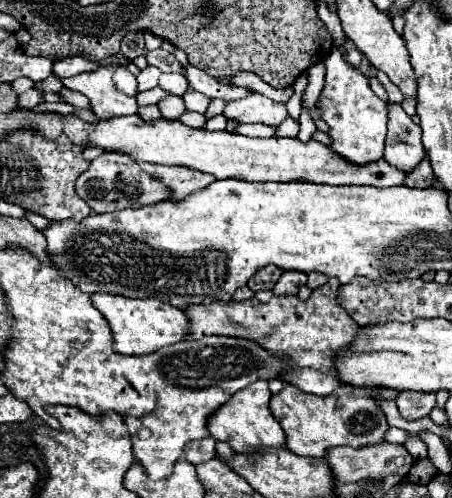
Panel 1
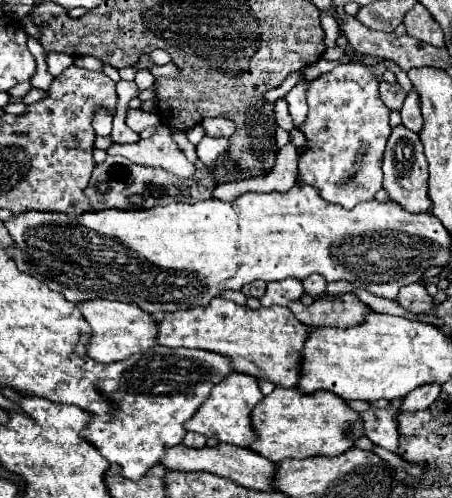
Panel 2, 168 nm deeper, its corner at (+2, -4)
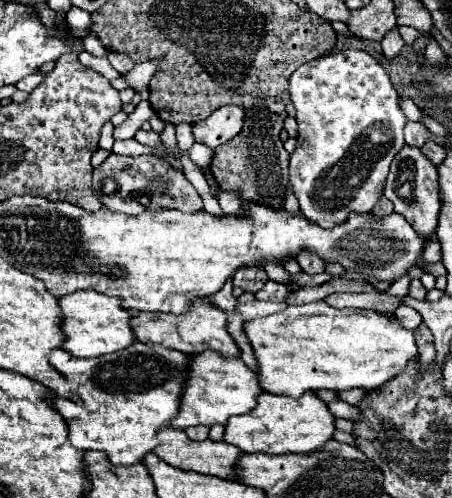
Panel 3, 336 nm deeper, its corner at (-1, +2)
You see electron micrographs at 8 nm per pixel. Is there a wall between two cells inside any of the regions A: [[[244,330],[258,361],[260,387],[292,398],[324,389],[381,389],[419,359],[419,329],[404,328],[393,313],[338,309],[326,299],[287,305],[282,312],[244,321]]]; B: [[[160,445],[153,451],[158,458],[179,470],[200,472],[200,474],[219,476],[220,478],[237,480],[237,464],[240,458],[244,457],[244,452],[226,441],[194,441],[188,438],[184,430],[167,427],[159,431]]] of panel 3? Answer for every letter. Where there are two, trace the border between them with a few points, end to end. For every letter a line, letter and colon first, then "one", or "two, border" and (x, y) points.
A: one
B: one

